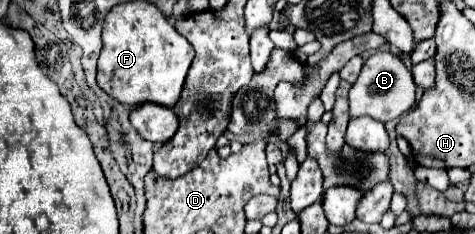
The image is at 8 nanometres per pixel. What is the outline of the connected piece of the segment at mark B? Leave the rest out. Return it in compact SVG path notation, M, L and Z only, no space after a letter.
M374 52L362 66L362 72L356 80L356 84L350 88L350 116L372 116L374 120L388 122L394 118L400 118L404 112L408 112L416 98L414 98L416 84L412 80L410 70L404 66L404 62L390 54L390 52Z

